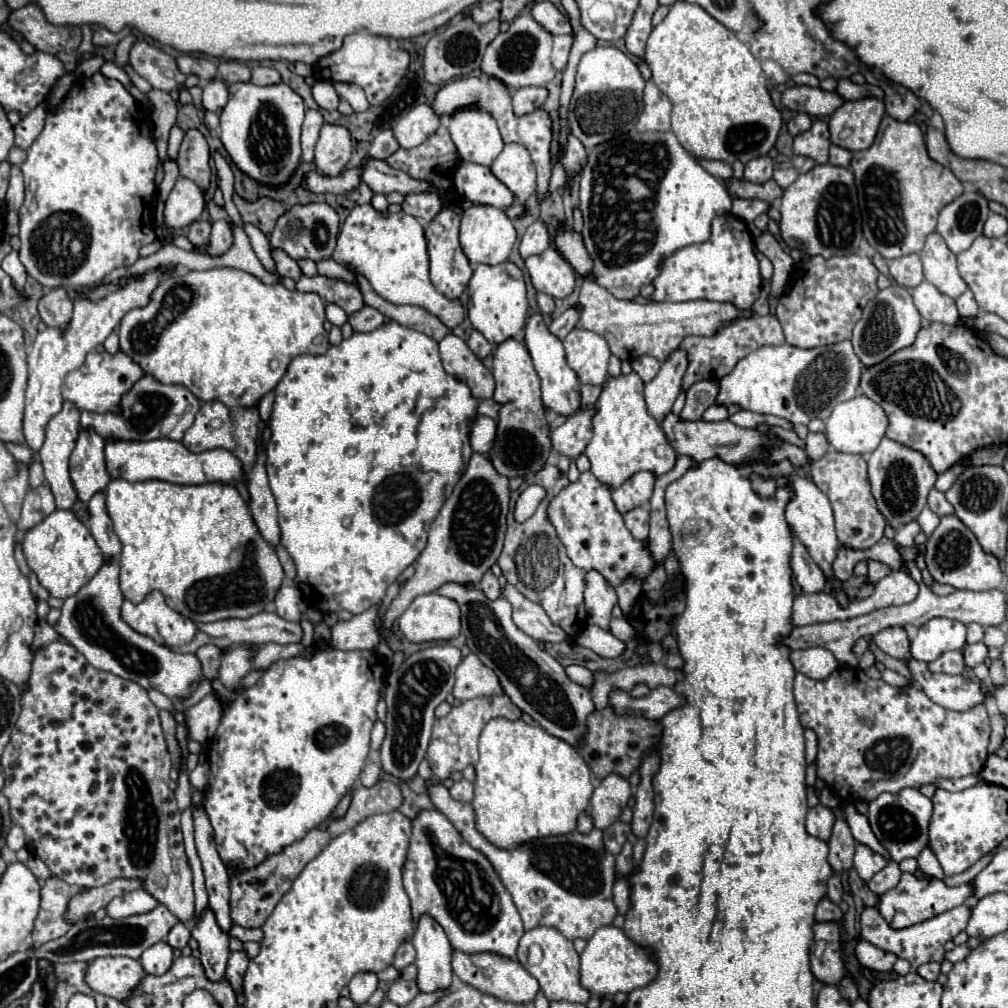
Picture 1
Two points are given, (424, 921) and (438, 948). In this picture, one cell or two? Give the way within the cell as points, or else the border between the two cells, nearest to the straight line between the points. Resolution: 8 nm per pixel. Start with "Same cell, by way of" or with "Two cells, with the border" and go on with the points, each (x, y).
Same cell, by way of (430, 936)

